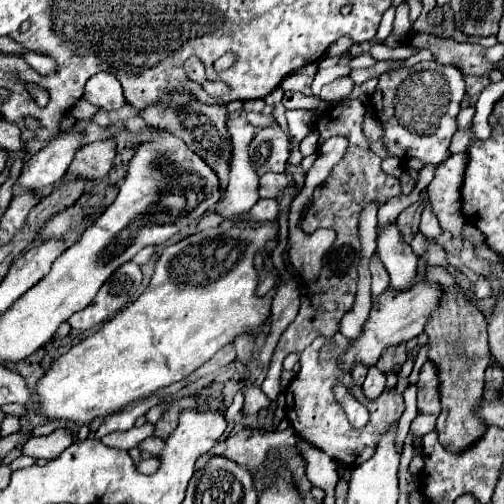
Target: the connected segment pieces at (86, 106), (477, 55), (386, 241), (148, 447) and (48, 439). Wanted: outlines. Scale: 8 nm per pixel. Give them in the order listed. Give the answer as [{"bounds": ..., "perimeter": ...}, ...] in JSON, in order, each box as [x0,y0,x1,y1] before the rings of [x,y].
[{"bounds":[70,98,98,120],"perimeter":[[[80,98],[80,100],[72,106],[72,110],[70,110],[70,114],[72,114],[76,120],[90,120],[96,112],[98,112],[98,108],[96,108],[94,104],[86,102],[84,98]]]},{"bounds":[410,34,494,76],"perimeter":[[[416,34],[410,38],[410,44],[430,50],[442,64],[460,64],[462,74],[482,76],[494,70],[494,66],[484,58],[484,48],[478,44],[460,44],[454,40],[434,38],[430,34]]]},{"bounds":[378,224,416,290],"perimeter":[[[386,224],[378,234],[378,256],[390,274],[390,286],[396,290],[410,288],[416,276],[416,262],[410,244],[402,240],[398,224]]]},{"bounds":[139,436,164,457],"perimeter":[[[156,436],[148,437],[139,444],[141,450],[145,450],[155,457],[160,456],[164,446],[164,441]]]},{"bounds":[22,430,72,460],"perimeter":[[[56,430],[56,432],[52,432],[52,434],[48,434],[47,436],[32,436],[32,438],[24,444],[22,452],[34,458],[34,460],[38,460],[38,458],[54,460],[54,458],[58,458],[70,444],[72,444],[70,432],[66,432],[66,430]]]}]

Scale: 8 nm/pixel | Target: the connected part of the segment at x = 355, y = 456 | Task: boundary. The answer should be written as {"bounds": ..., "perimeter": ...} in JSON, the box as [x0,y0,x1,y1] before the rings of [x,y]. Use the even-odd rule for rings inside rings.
{"bounds":[286,336,405,466],"perimeter":[[[320,336],[300,354],[300,372],[296,374],[296,378],[290,382],[290,386],[286,390],[286,416],[292,422],[294,430],[300,434],[300,438],[308,440],[310,444],[320,448],[328,456],[342,460],[348,466],[358,466],[360,462],[366,462],[368,458],[372,458],[372,454],[378,446],[378,440],[382,438],[386,428],[400,420],[400,416],[405,410],[404,398],[396,390],[390,390],[390,392],[382,392],[380,398],[376,398],[376,400],[368,400],[362,394],[360,386],[352,384],[350,374],[340,374],[340,372],[336,374],[334,368],[330,368],[332,364],[320,364],[318,362],[320,348],[324,348],[328,344],[330,344],[330,340],[326,336]],[[340,382],[354,394],[354,398],[358,402],[364,402],[364,406],[368,408],[370,422],[366,428],[362,428],[362,430],[352,428],[348,418],[346,418],[346,412],[336,402],[334,386]]]}

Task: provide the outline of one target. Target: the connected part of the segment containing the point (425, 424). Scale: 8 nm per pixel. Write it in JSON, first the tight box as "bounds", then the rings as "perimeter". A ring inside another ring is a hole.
{"bounds":[410,414,436,436],"perimeter":[[[418,414],[416,420],[412,422],[410,432],[414,436],[426,436],[426,434],[430,434],[435,428],[436,416],[432,416],[432,414]]]}

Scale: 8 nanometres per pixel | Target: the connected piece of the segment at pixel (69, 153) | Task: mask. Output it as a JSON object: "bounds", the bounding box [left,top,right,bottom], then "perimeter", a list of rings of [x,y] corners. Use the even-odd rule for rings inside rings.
{"bounds":[18,132,86,190],"perimeter":[[[74,132],[60,134],[46,148],[32,154],[32,158],[24,164],[22,174],[18,178],[20,188],[38,190],[48,184],[58,184],[66,174],[84,136],[86,134],[74,134]]]}

